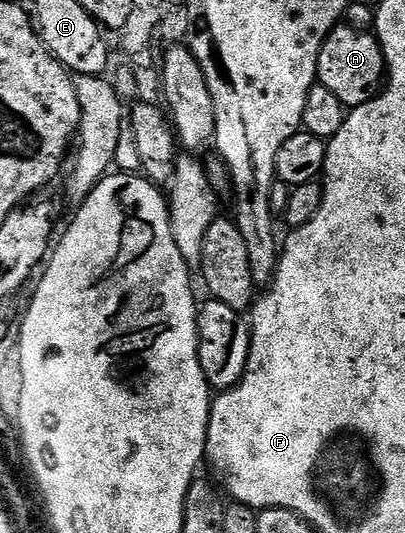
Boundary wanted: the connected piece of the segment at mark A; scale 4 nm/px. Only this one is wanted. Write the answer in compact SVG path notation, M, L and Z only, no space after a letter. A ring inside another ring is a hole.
M338 24L332 29L317 56L317 81L335 94L346 107L356 107L377 96L386 76L385 56L381 42L372 32L353 25Z

